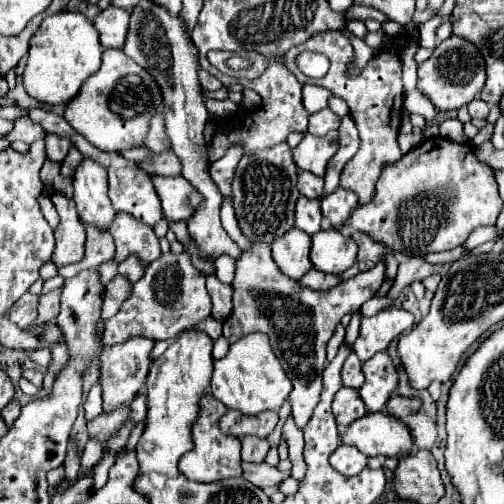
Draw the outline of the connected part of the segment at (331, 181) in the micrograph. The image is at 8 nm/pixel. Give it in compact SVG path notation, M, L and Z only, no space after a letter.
M345 115L339 127L339 151L335 153L335 157L331 159L329 167L327 167L327 175L325 175L325 195L333 193L339 187L339 175L343 165L357 153L359 149L359 133L355 127L355 121Z

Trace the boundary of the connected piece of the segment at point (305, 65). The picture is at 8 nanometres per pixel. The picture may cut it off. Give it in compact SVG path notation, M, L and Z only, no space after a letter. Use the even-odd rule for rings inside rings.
M303 51L295 61L305 75L325 75L329 69L329 61L313 51Z

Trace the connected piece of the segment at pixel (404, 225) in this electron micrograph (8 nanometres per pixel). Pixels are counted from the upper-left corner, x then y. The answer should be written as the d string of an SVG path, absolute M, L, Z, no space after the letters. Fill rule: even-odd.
M443 137L425 139L415 151L403 155L397 165L389 165L377 183L375 199L353 211L353 217L347 221L353 229L359 229L373 237L375 241L387 245L389 249L401 255L425 255L431 251L449 251L459 247L473 229L483 225L493 225L501 213L501 197L497 191L497 183L493 179L493 169L485 167L477 155L473 155L473 147L453 143Z

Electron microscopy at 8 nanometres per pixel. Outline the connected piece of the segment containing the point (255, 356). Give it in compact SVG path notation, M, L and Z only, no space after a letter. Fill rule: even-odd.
M251 333L229 345L223 359L215 361L211 379L211 395L223 401L229 409L237 409L245 415L257 415L261 411L279 411L287 395L291 393L291 381L271 351L269 337L263 333Z

